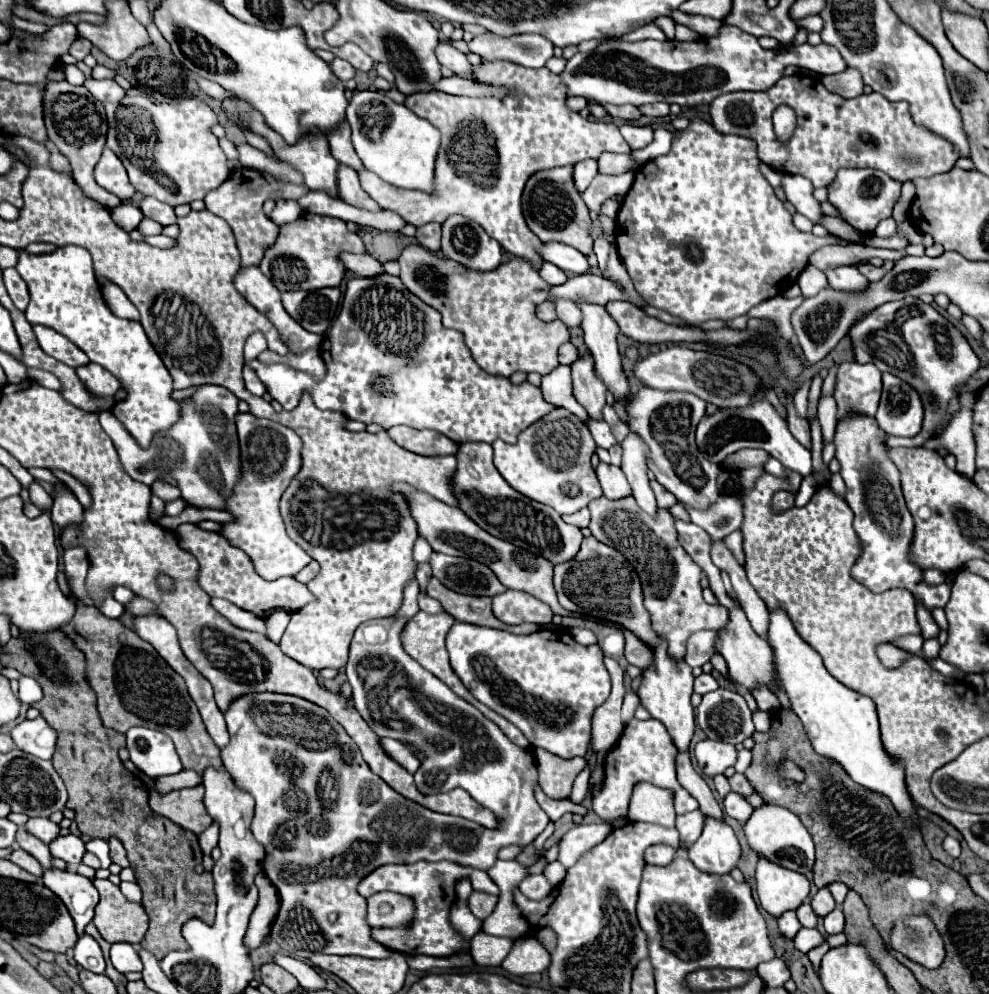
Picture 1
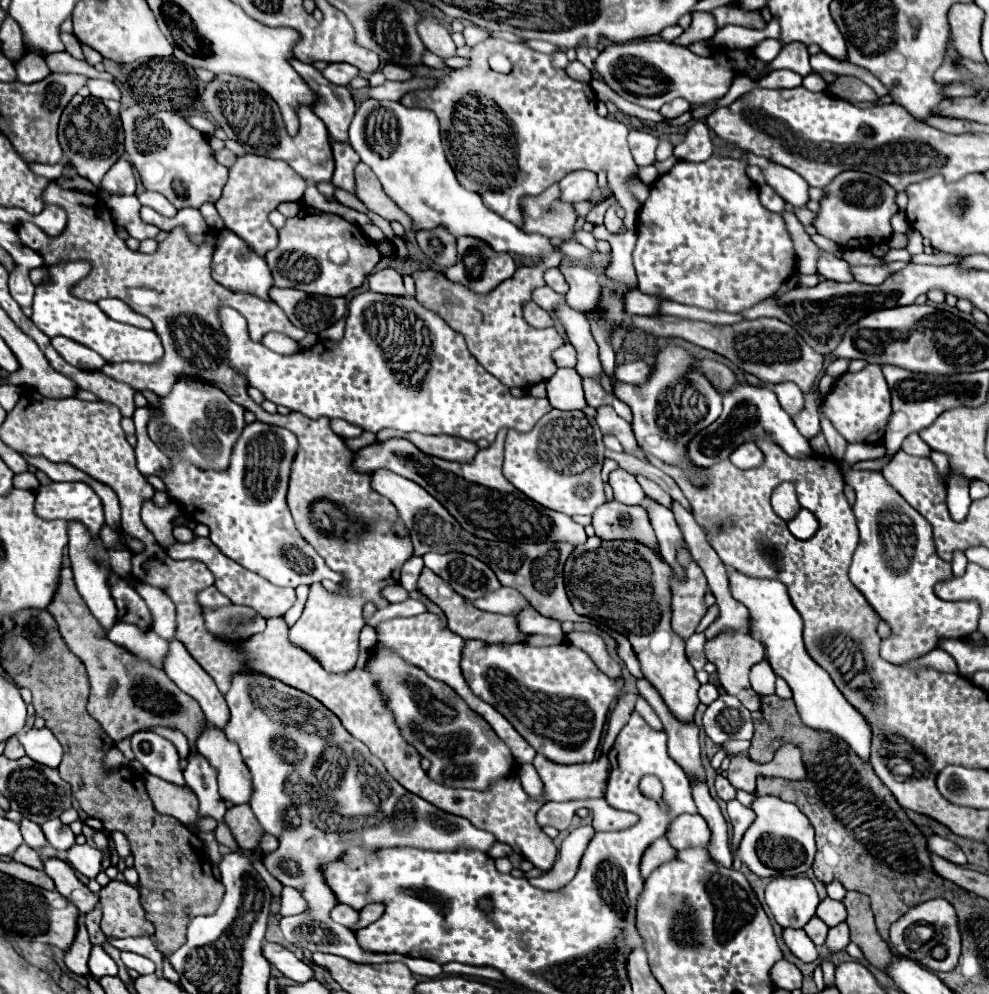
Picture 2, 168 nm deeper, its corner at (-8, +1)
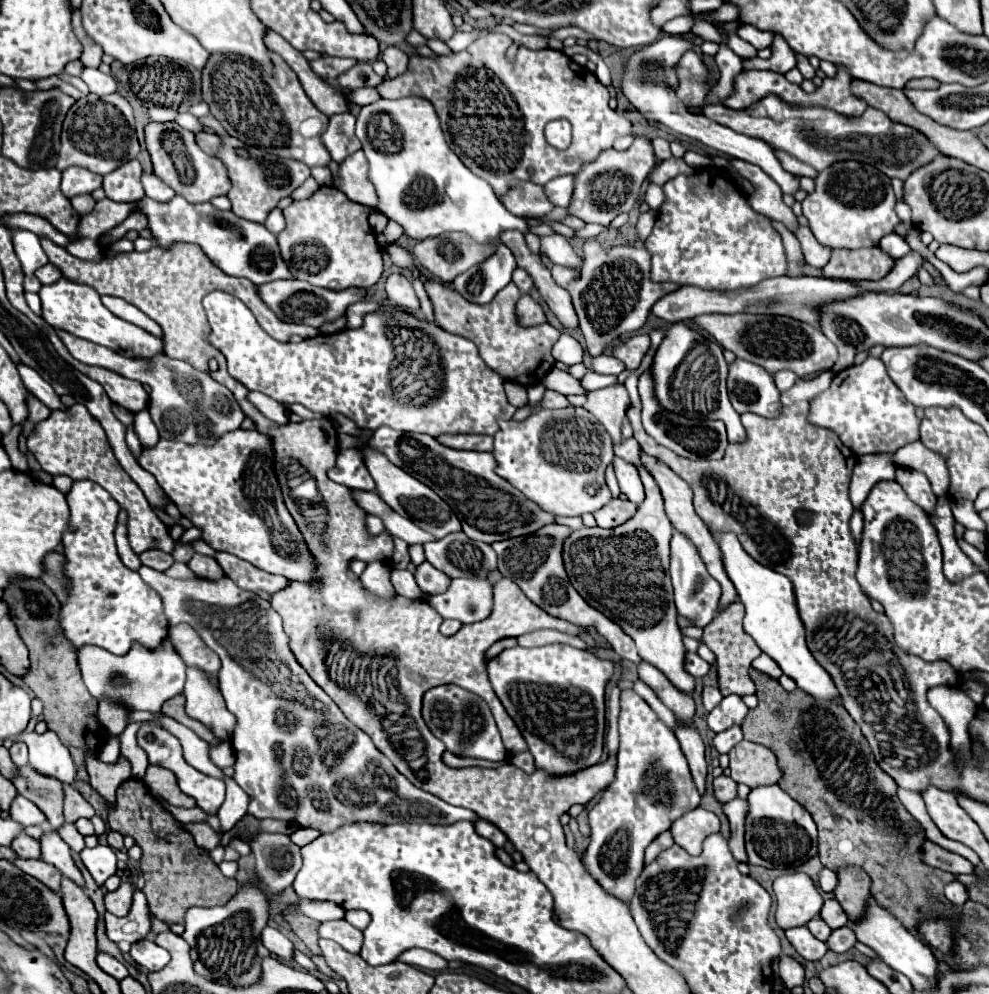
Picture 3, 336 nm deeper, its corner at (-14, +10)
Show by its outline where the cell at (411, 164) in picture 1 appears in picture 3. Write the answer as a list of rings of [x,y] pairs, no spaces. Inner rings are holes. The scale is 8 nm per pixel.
[[[398,98],[398,100],[378,100],[360,110],[356,118],[356,136],[362,142],[362,150],[368,160],[368,178],[378,194],[378,212],[388,220],[394,220],[404,228],[404,234],[414,240],[436,238],[444,232],[466,232],[478,242],[496,240],[506,230],[526,232],[528,224],[524,218],[510,214],[504,204],[496,198],[492,186],[472,174],[458,156],[450,150],[440,130],[440,120],[434,106],[424,98]]]

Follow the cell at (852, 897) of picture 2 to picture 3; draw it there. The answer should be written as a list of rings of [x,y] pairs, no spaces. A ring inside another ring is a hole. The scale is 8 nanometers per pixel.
[[[858,866],[842,868],[836,876],[838,886],[834,890],[834,896],[848,914],[848,918],[856,920],[866,908],[866,898],[870,896],[870,878]]]

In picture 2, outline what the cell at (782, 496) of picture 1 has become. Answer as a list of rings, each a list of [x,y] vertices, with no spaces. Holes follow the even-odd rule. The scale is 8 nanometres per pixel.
[[[782,483],[777,487],[771,495],[771,504],[776,515],[780,515],[784,521],[794,519],[796,513],[800,511],[800,503],[796,499],[792,483]]]

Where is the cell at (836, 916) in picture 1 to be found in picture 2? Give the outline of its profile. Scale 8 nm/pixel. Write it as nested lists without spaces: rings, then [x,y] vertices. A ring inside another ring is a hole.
[[[840,923],[840,925],[836,925],[836,927],[832,927],[832,929],[828,931],[826,945],[830,947],[830,951],[846,949],[848,943],[850,943],[850,933],[848,933],[848,925],[846,925],[846,923]]]

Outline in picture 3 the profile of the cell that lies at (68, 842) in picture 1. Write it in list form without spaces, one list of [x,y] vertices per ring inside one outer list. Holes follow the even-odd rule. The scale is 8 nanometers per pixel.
[[[98,844],[96,848],[84,848],[80,852],[80,858],[82,858],[84,866],[88,868],[88,872],[92,874],[92,878],[96,880],[98,886],[102,886],[118,870],[116,854],[110,846],[100,846]]]

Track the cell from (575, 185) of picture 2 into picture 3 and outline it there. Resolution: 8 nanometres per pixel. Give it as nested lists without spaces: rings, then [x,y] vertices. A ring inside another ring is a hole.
[[[558,176],[554,180],[550,180],[546,186],[546,198],[550,198],[550,202],[554,202],[554,206],[566,208],[570,204],[570,196],[574,192],[574,176]]]

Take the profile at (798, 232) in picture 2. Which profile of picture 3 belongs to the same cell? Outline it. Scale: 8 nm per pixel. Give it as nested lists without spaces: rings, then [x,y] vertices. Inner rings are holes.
[[[730,160],[730,162],[738,170],[738,174],[754,186],[754,194],[746,194],[746,202],[752,206],[752,210],[782,222],[786,228],[798,226],[794,212],[782,202],[782,190],[768,174],[762,172],[762,168],[744,160]]]

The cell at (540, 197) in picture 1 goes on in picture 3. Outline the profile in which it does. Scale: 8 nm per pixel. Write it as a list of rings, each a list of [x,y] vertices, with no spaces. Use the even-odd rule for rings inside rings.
[[[512,182],[510,190],[498,198],[502,198],[502,204],[506,204],[506,210],[520,218],[544,216],[552,210],[552,204],[548,202],[544,188],[532,182]]]

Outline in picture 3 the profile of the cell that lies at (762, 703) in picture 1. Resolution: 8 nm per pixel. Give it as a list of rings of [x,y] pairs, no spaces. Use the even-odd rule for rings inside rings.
[[[760,654],[760,656],[752,662],[752,666],[754,666],[756,670],[760,670],[760,672],[772,676],[772,678],[776,678],[776,680],[782,676],[782,670],[778,670],[778,664],[776,664],[768,654]]]

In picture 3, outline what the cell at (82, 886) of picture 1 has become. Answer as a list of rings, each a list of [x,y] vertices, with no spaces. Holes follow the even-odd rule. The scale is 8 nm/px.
[[[46,832],[40,838],[40,848],[42,848],[42,860],[44,862],[56,866],[64,876],[74,880],[78,886],[84,886],[82,874],[72,860],[72,852],[66,846],[66,842],[62,842],[62,838],[58,838],[58,832]]]

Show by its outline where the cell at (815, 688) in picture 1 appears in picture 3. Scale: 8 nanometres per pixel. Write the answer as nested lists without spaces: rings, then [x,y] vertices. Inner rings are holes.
[[[710,530],[710,534],[714,536],[714,540],[720,546],[724,572],[732,580],[732,584],[738,592],[738,600],[746,608],[744,630],[754,638],[754,642],[760,646],[762,652],[766,652],[772,660],[778,662],[782,672],[786,676],[790,676],[798,684],[800,690],[812,694],[814,698],[826,698],[826,700],[840,698],[838,690],[834,688],[830,674],[814,660],[814,656],[810,654],[810,650],[806,646],[804,624],[798,616],[796,598],[794,598],[794,592],[792,592],[792,582],[786,576],[758,564],[740,546],[738,536],[734,532],[714,532],[714,530]]]

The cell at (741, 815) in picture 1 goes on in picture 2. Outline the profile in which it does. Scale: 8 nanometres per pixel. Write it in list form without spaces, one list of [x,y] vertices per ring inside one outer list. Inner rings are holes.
[[[732,799],[732,801],[728,801],[728,817],[730,817],[732,825],[734,825],[734,845],[738,845],[744,831],[752,825],[756,815],[754,815],[754,811],[750,807],[744,807],[738,799]]]

